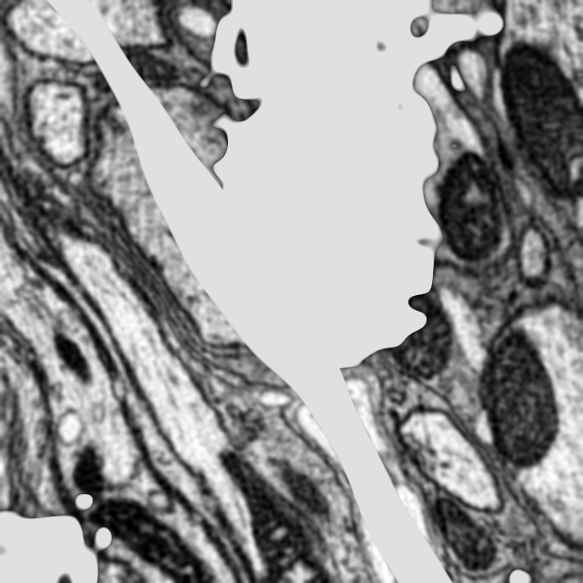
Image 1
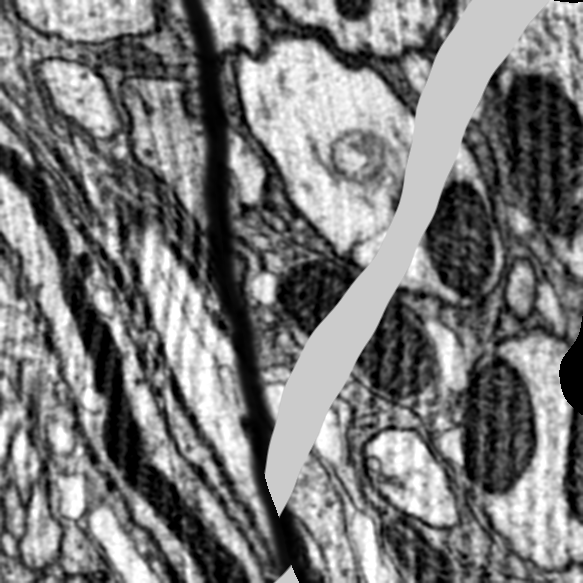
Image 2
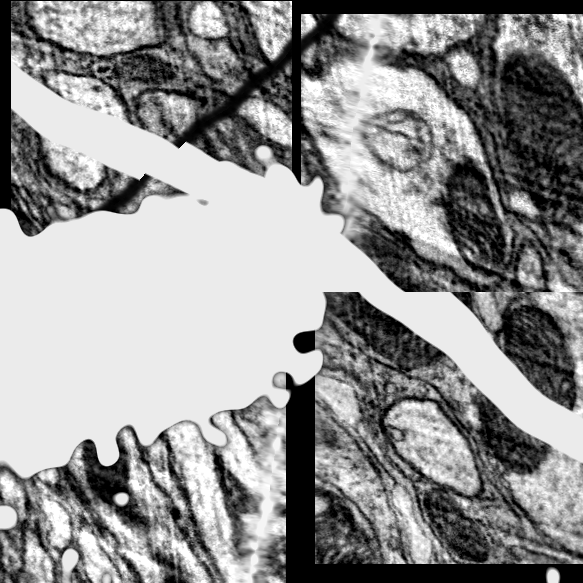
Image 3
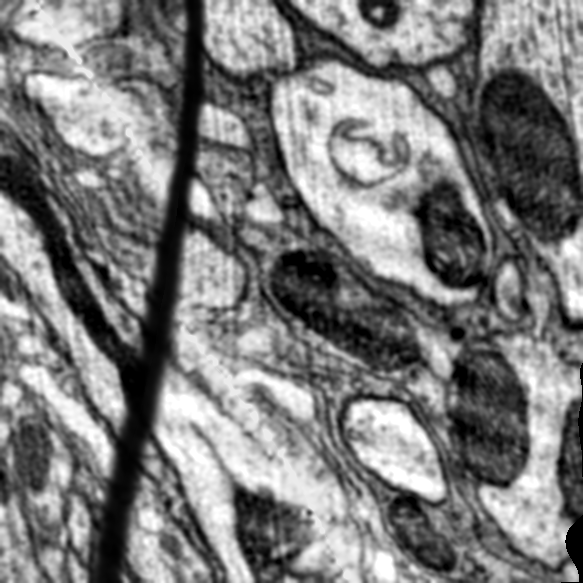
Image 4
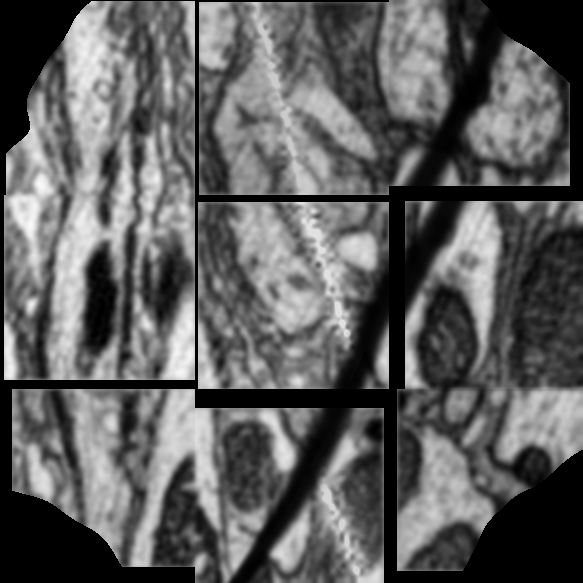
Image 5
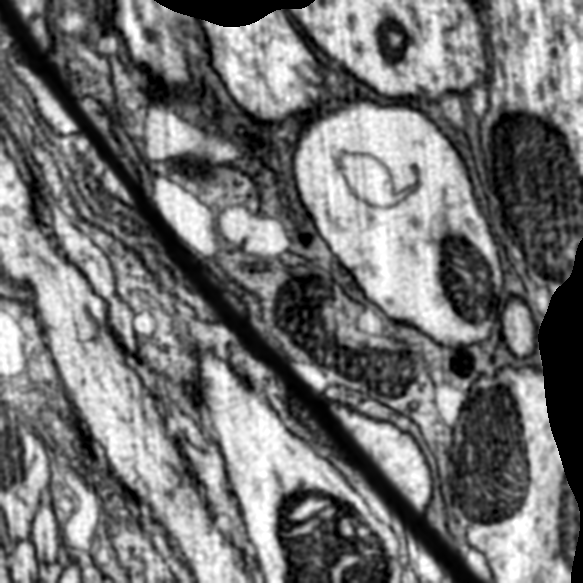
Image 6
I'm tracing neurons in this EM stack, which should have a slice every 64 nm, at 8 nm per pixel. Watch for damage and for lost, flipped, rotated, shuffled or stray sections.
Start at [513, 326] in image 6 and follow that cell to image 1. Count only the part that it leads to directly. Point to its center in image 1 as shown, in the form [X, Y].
[532, 247]

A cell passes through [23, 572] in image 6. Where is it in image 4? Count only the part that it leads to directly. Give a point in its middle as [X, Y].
[52, 559]

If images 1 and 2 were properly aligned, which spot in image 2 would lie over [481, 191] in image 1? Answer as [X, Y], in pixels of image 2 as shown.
[470, 214]

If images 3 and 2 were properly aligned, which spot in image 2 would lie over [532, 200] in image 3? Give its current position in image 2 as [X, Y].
[534, 225]

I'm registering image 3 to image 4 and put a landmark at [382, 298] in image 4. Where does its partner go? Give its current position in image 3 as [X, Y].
[425, 284]

